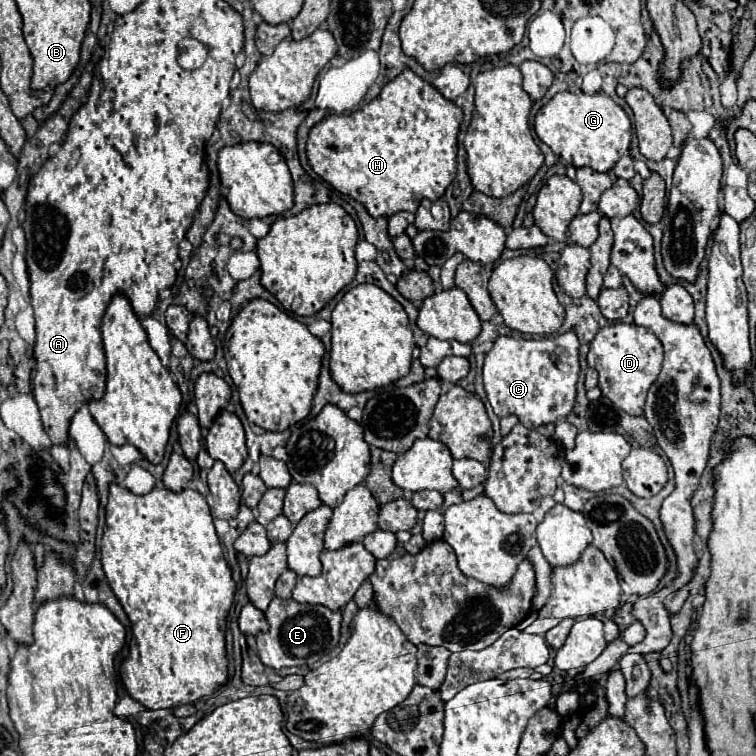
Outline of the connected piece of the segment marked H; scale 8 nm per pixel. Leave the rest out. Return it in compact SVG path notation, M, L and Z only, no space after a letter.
M404 70L400 76L390 80L382 92L364 106L364 110L350 114L328 114L324 120L314 124L306 146L308 162L320 178L324 178L338 192L358 200L374 218L390 218L400 210L414 212L422 198L432 202L438 200L456 176L460 118L462 110L452 100L442 98L430 82L418 78L412 70Z

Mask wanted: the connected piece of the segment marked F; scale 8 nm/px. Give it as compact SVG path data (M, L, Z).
M112 482L106 506L108 522L100 544L101 564L110 588L132 622L134 644L130 644L130 654L120 666L120 678L128 694L148 710L176 708L210 696L228 678L224 630L236 584L224 560L206 498L190 488L172 492L162 486L136 496Z

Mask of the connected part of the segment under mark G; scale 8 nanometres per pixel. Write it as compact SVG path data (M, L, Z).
M558 92L538 110L534 118L534 130L556 156L568 160L576 168L588 166L594 172L612 170L620 156L628 154L632 138L630 118L604 92L596 92L592 96L584 92Z

